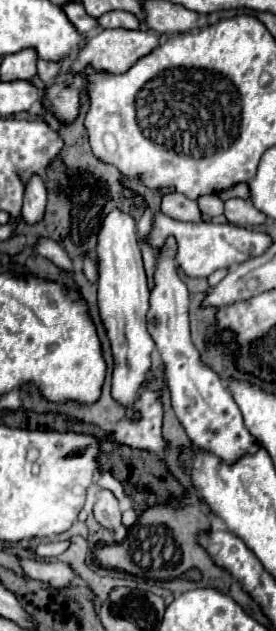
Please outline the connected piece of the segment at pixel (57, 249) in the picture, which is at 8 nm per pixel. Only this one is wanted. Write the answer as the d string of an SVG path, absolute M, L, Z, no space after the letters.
M38 238L38 242L32 246L32 250L48 260L52 260L58 268L62 270L72 270L72 260L68 258L68 254L62 250L60 244L56 244L50 238Z

